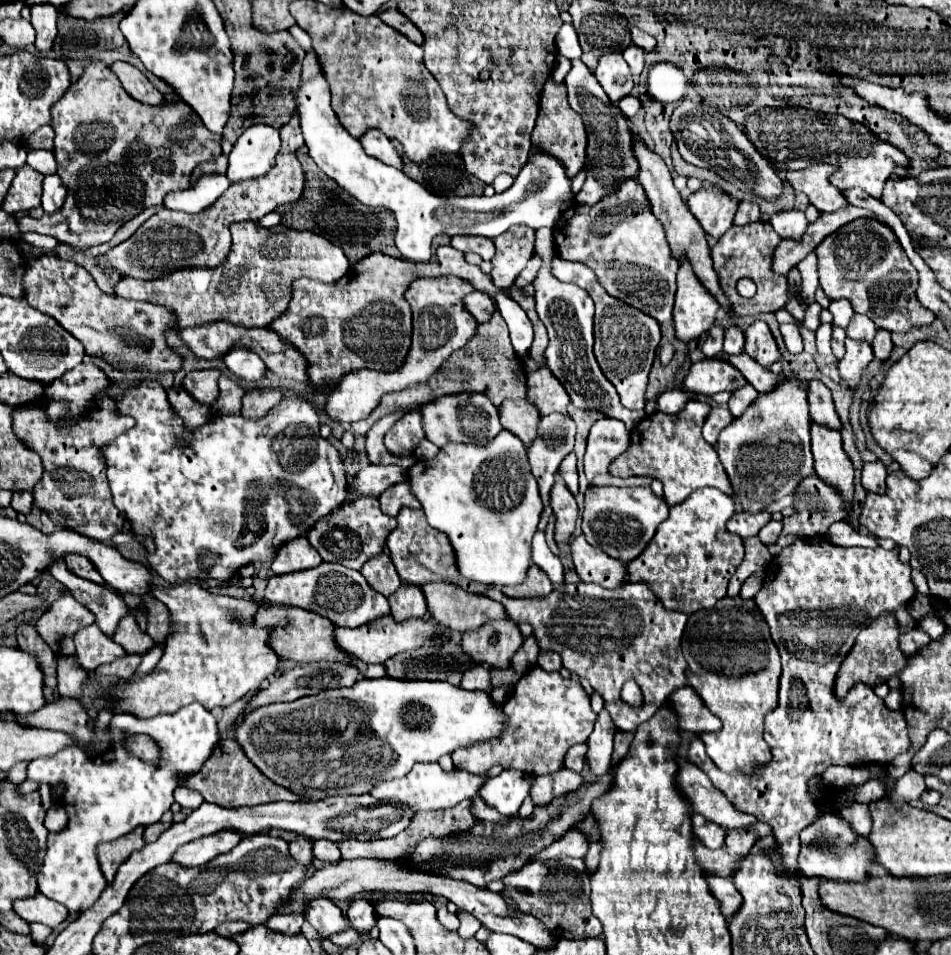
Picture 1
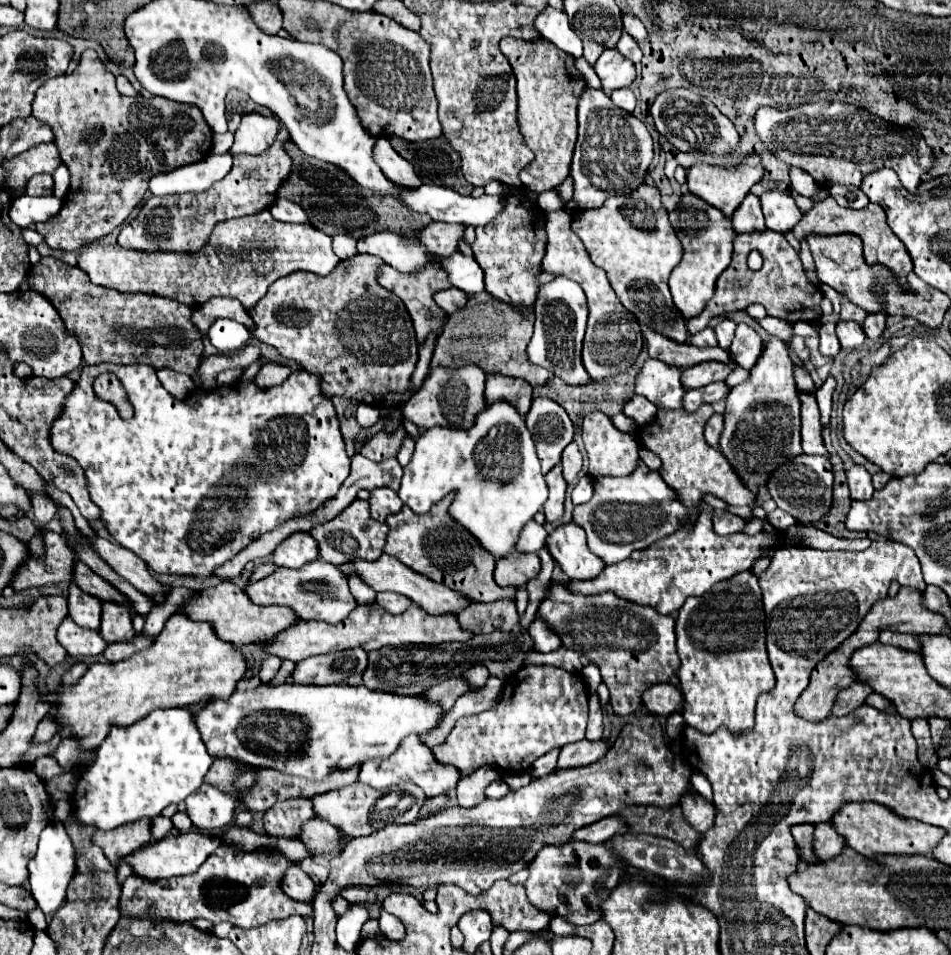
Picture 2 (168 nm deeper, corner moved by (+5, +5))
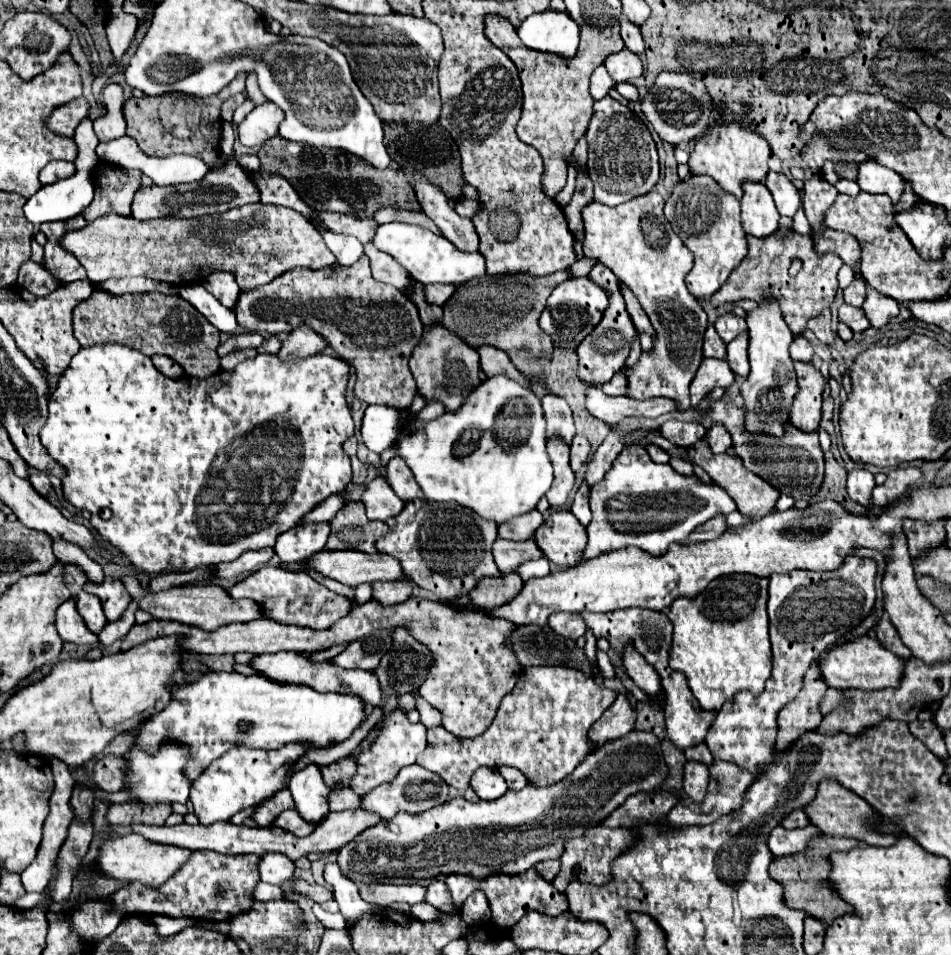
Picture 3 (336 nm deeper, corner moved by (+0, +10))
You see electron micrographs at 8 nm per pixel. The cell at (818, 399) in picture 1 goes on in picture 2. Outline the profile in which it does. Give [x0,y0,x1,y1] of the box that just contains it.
[795,367,815,393]

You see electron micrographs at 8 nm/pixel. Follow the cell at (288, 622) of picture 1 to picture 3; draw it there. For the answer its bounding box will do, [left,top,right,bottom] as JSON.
[122,578,262,630]

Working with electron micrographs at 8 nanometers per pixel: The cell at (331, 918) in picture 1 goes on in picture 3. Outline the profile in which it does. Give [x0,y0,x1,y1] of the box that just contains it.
[260,852,294,884]

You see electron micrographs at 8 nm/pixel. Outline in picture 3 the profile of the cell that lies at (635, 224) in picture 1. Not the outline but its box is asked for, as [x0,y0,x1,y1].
[582,190,708,412]

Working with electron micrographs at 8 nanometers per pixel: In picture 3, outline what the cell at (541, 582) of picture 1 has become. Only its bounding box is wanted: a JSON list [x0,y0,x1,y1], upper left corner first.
[494,538,542,572]

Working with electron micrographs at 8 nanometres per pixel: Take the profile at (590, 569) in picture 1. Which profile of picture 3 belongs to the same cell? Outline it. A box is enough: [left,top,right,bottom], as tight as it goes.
[534,510,586,568]

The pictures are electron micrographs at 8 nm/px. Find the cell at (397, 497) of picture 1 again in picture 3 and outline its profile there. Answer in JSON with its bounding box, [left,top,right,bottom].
[360,478,404,520]

